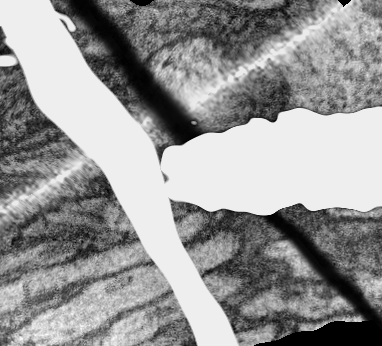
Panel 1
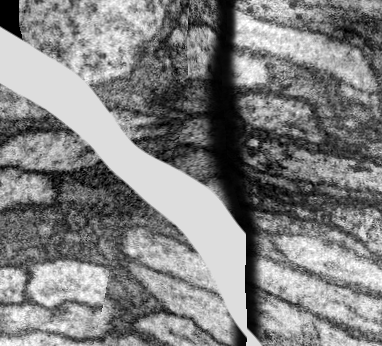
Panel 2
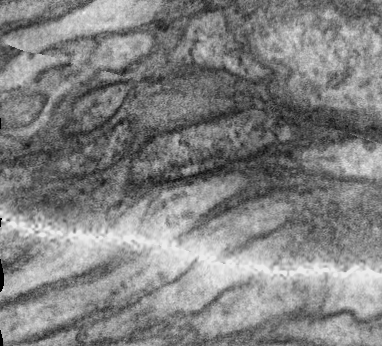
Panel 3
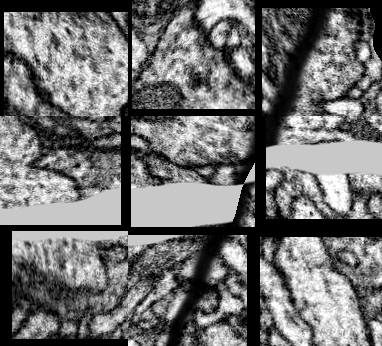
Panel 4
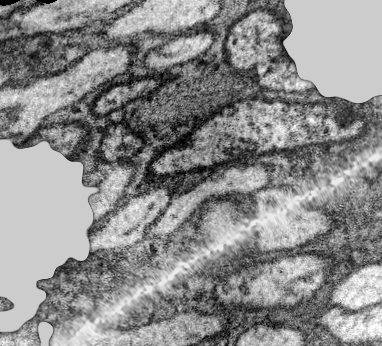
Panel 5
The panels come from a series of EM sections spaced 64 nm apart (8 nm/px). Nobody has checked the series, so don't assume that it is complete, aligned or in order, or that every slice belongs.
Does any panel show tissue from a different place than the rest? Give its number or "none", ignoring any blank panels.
4

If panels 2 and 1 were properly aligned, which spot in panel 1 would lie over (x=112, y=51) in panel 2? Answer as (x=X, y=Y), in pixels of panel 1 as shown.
(x=327, y=93)

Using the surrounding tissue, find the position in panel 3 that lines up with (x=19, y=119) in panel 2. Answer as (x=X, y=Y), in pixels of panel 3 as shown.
(x=344, y=116)

